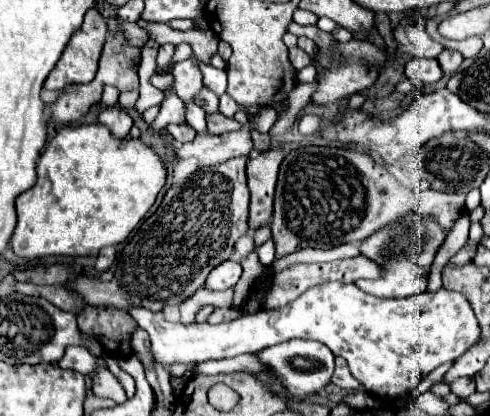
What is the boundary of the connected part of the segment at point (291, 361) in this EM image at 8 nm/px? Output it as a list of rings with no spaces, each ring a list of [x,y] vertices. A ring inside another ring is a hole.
[[[291,340],[287,344],[277,344],[261,354],[257,354],[265,364],[271,366],[271,370],[283,370],[283,386],[291,396],[307,398],[317,394],[323,386],[329,384],[333,374],[333,352],[315,340]]]

